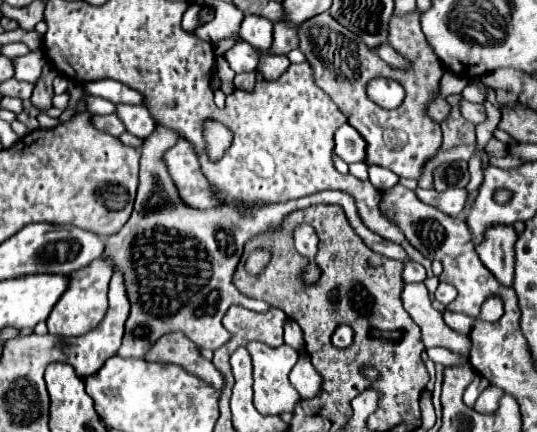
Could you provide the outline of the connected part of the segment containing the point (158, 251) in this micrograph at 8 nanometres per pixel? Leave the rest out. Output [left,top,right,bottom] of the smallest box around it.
[105,126,425,394]

